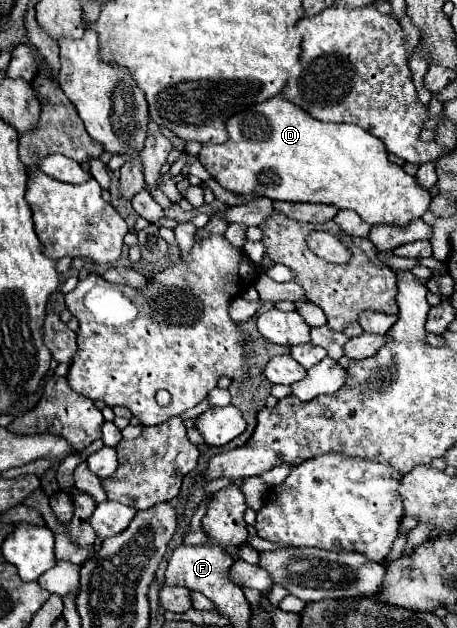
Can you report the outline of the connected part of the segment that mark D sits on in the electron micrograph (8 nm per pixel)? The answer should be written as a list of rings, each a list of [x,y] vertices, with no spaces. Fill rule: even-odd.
[[[274,96],[252,110],[244,110],[226,122],[230,140],[224,144],[204,144],[198,154],[202,166],[230,192],[248,196],[258,194],[270,200],[332,204],[340,210],[354,210],[370,226],[390,224],[406,226],[410,220],[422,218],[430,204],[430,192],[424,190],[414,176],[408,176],[398,164],[388,160],[388,152],[380,140],[354,124],[324,124],[292,102]]]

